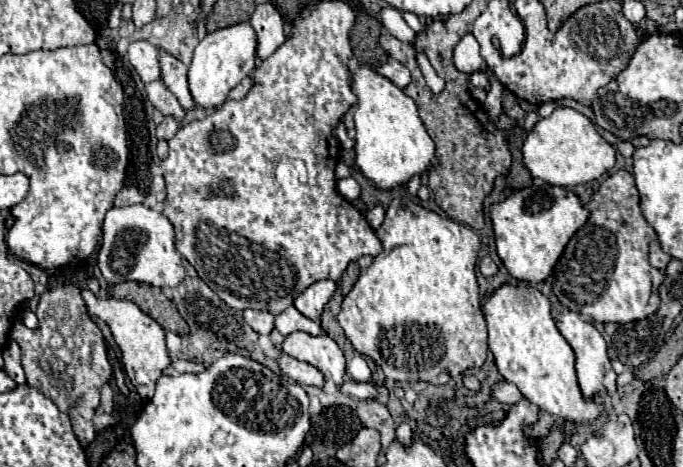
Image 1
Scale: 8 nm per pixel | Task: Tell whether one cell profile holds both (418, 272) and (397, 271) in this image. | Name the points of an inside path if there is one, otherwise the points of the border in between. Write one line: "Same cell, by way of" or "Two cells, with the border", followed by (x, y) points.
Same cell, by way of (407, 270)

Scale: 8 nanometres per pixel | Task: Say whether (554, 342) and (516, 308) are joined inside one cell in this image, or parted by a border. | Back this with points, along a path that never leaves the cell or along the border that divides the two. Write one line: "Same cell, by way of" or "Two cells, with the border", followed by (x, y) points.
Same cell, by way of (531, 342), (522, 314)

